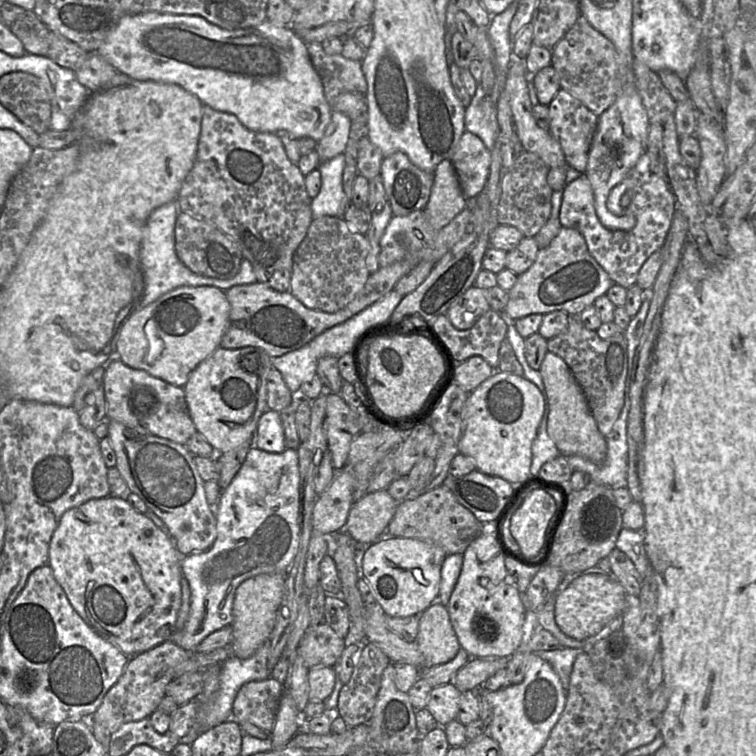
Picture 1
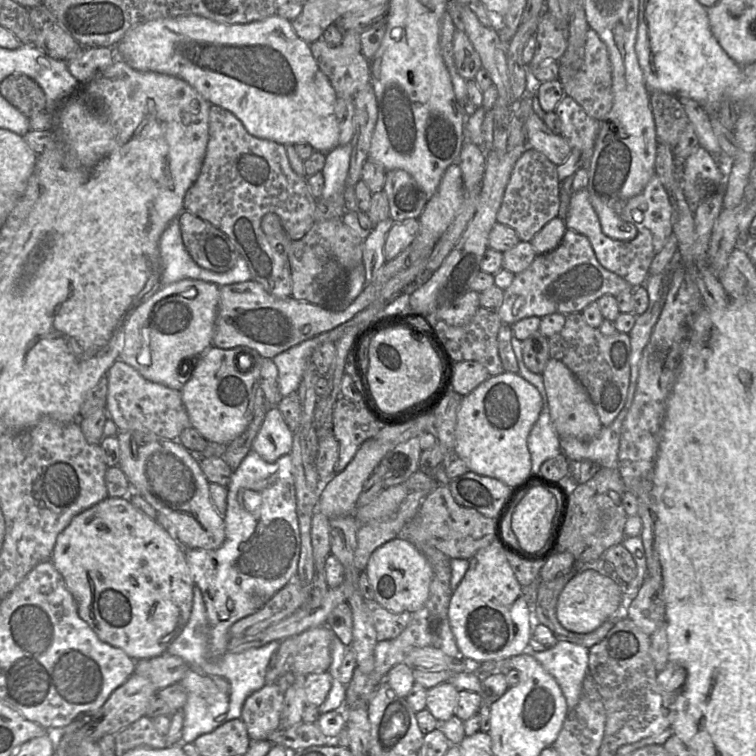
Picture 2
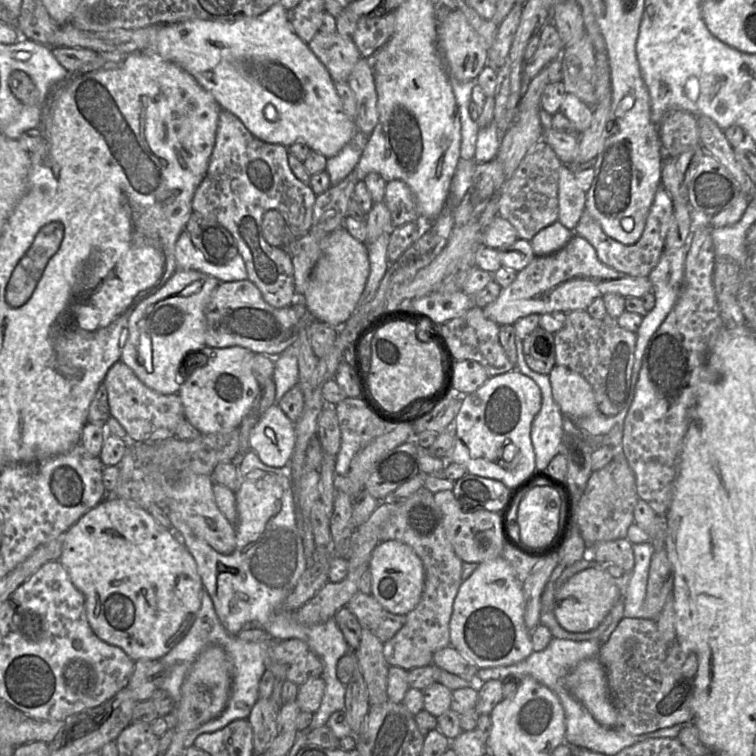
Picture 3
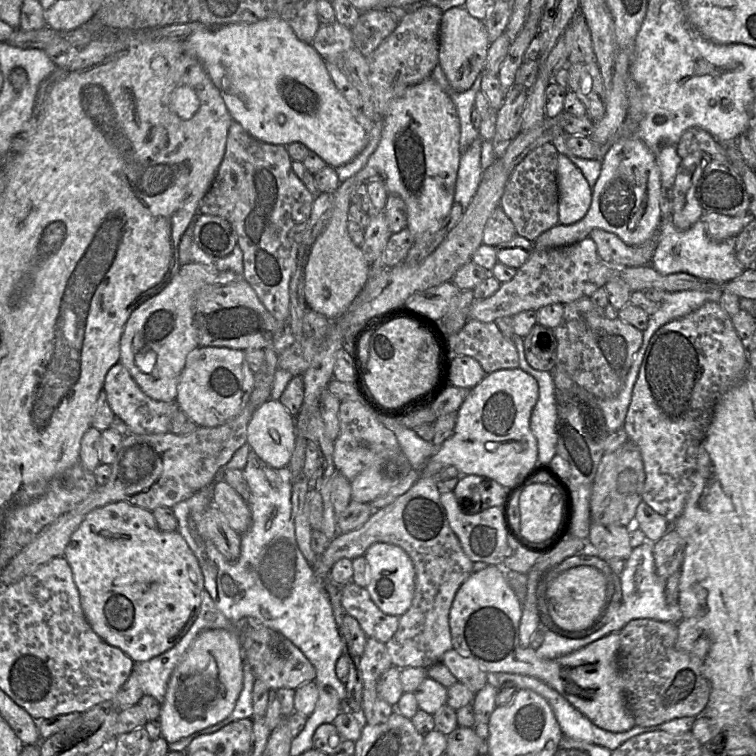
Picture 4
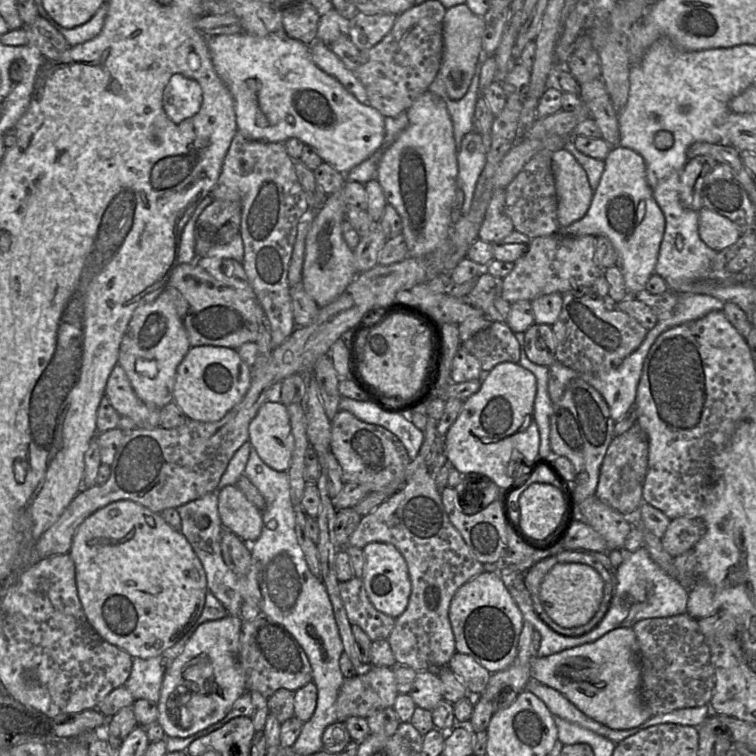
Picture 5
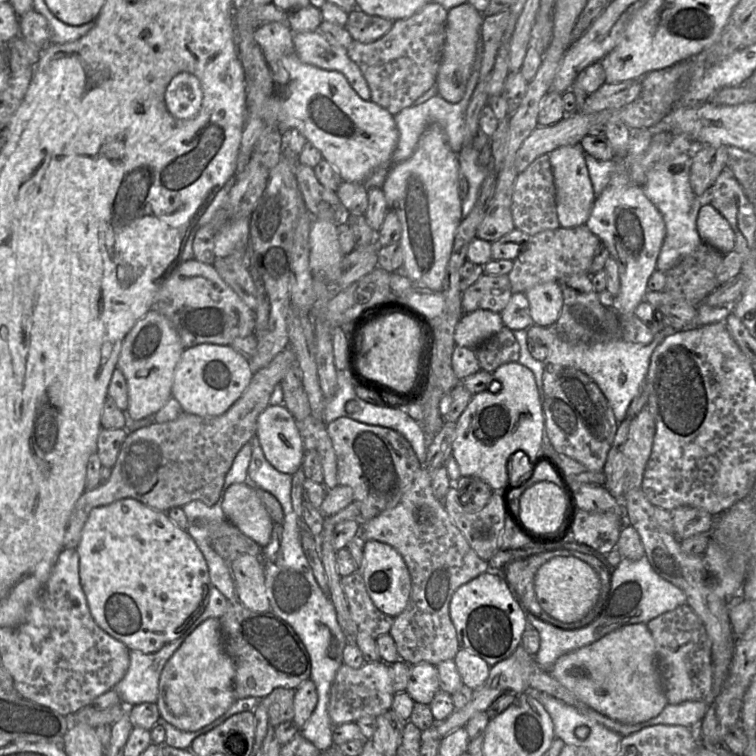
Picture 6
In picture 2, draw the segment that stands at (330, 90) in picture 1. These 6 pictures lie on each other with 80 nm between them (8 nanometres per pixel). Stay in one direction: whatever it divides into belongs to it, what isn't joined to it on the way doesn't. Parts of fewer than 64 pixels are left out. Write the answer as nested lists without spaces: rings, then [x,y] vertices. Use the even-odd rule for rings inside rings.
[[[321,38],[310,44],[310,49],[319,68],[333,86],[337,98],[354,100],[355,94],[371,83],[370,61],[361,52],[347,49],[342,44],[332,46]]]

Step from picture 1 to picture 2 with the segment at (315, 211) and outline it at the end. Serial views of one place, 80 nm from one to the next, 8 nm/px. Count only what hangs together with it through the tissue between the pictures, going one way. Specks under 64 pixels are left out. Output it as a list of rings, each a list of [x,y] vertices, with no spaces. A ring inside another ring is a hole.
[[[351,144],[338,145],[326,154],[325,165],[321,171],[324,176],[324,188],[320,199],[344,193],[350,168]]]

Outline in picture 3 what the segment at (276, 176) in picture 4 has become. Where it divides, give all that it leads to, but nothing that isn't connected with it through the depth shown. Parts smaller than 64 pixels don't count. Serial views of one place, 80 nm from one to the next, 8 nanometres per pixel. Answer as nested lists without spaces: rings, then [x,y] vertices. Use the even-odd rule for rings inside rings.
[[[221,109],[215,145],[207,173],[197,187],[192,210],[218,222],[233,236],[238,254],[244,260],[248,280],[256,285],[263,299],[275,308],[295,303],[294,267],[291,255],[282,248],[270,245],[262,230],[264,214],[277,210],[294,238],[308,234],[312,227],[316,194],[292,172],[288,162],[288,148],[255,138],[241,120]]]

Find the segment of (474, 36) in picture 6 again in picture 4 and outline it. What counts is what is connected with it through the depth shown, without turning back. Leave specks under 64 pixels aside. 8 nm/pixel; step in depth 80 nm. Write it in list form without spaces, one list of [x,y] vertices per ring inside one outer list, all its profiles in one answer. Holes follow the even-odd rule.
[[[464,6],[443,13],[439,31],[439,64],[452,88],[468,90],[484,71],[490,42],[484,22],[471,16]]]

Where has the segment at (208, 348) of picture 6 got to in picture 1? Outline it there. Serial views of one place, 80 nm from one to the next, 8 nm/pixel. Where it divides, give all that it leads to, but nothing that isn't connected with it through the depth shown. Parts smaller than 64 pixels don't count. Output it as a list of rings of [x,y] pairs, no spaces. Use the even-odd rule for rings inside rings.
[[[220,346],[190,373],[184,388],[186,402],[193,423],[198,432],[219,453],[231,451],[243,443],[253,440],[260,416],[268,410],[266,378],[274,366],[271,357],[263,350],[247,346],[236,349],[221,348]],[[250,356],[252,367],[243,370],[240,361],[243,357]]]

